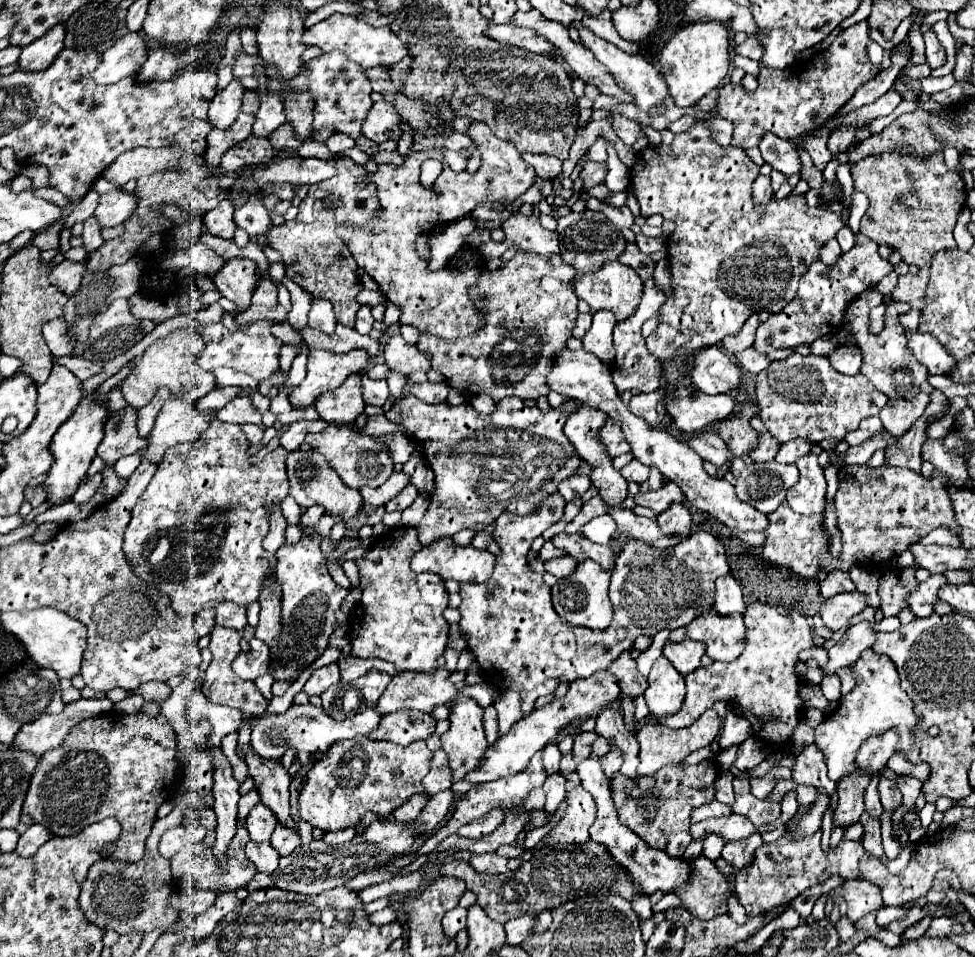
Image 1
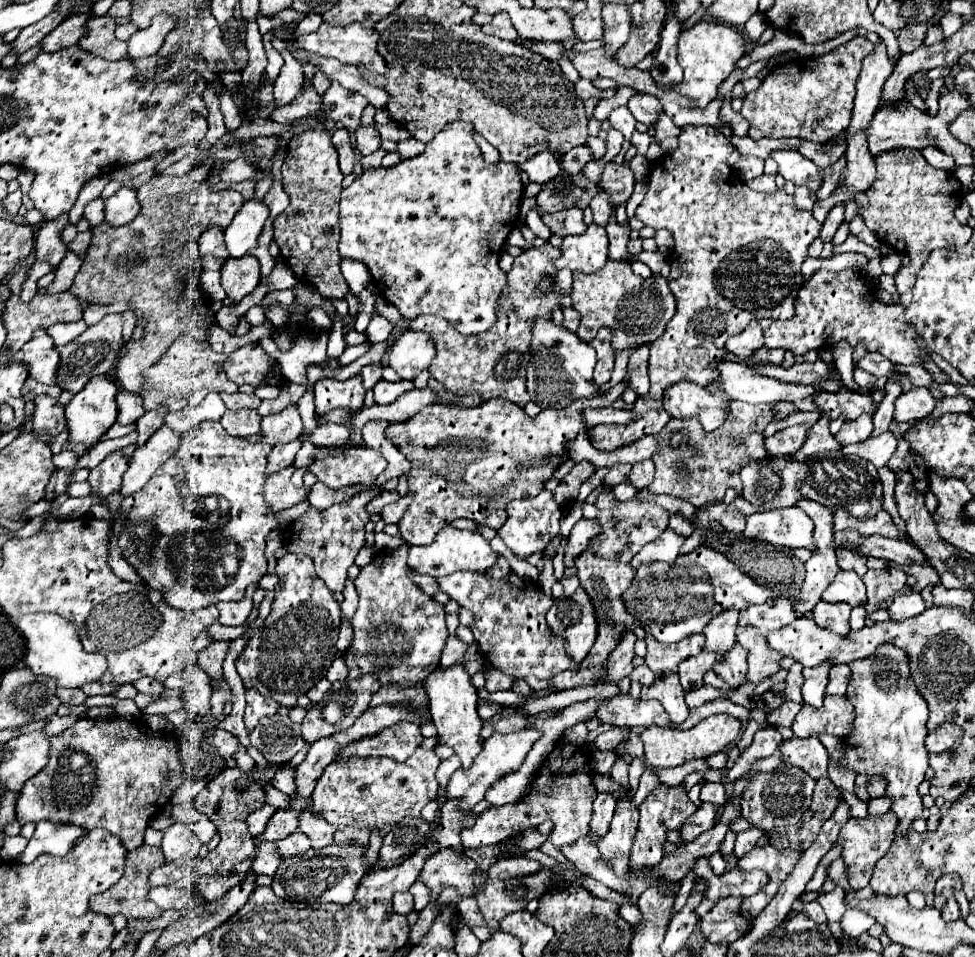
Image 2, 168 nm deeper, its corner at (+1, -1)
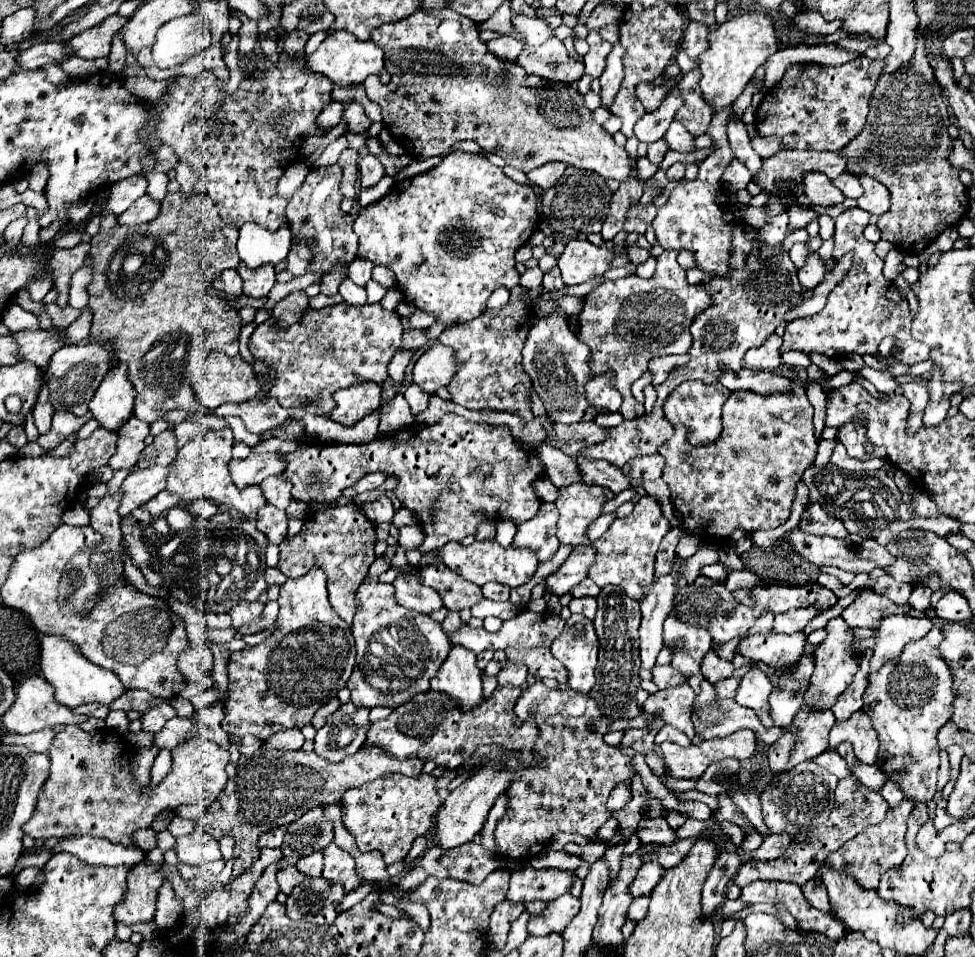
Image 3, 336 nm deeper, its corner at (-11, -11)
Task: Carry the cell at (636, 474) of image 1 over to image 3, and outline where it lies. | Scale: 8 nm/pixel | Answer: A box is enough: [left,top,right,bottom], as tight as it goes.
[577,458,633,494]

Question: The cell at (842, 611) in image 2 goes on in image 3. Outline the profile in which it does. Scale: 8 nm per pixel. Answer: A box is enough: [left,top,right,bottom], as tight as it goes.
[803,616,859,708]

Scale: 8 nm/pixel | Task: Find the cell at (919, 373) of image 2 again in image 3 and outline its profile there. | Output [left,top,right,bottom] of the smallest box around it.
[859,366,899,394]

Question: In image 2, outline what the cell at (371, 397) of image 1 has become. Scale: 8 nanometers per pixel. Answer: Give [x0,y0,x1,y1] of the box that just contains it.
[373,380,413,404]

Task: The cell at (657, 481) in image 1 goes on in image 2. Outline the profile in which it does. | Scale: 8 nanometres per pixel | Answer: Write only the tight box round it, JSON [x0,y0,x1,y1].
[629,460,655,490]

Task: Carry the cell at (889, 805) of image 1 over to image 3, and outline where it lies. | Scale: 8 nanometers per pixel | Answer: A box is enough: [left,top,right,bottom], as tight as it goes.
[853,764,887,792]

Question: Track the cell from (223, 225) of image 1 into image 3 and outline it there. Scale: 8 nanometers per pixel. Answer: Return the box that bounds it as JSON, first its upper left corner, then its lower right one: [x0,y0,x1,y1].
[213,268,243,296]

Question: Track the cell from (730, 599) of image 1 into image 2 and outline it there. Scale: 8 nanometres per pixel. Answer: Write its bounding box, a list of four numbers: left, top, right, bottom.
[703,612,739,656]

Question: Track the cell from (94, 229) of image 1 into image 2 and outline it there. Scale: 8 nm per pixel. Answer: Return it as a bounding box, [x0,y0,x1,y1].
[85,198,105,226]

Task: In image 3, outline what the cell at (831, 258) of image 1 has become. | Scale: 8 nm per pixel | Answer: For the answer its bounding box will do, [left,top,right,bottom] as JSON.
[799,254,827,288]

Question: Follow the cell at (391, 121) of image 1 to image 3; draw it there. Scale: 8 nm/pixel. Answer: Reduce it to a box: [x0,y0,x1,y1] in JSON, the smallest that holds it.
[359,154,385,186]

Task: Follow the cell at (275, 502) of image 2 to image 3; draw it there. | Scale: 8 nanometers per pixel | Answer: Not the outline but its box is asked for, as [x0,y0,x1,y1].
[257,504,289,544]

